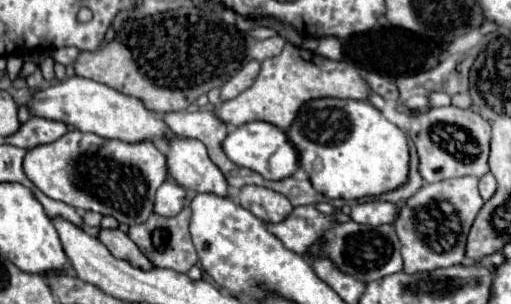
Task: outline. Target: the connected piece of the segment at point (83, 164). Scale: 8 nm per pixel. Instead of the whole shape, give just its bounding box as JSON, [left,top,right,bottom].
[24,130,168,226]

